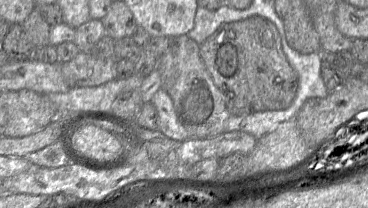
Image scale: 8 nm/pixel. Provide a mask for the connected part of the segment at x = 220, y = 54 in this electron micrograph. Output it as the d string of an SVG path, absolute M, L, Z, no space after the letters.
M251 16L222 24L199 45L199 54L214 84L225 98L230 115L249 115L261 111L284 110L293 102L298 89L298 76L291 68L282 49L277 26L266 18Z

